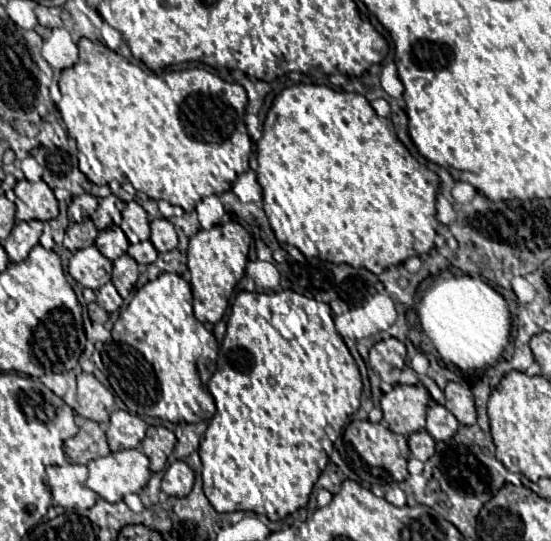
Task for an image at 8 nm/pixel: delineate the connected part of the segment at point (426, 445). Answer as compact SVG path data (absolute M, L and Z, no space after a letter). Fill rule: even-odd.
M418 430L418 432L410 434L408 446L410 446L412 456L422 462L426 462L434 454L434 438L426 430Z

